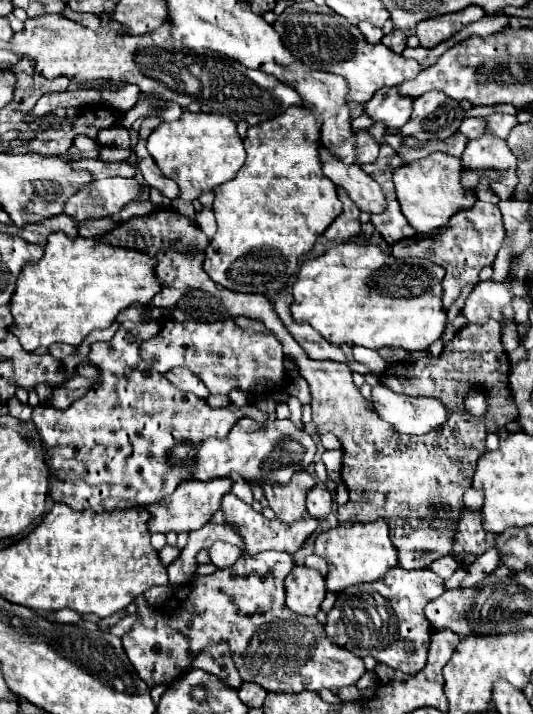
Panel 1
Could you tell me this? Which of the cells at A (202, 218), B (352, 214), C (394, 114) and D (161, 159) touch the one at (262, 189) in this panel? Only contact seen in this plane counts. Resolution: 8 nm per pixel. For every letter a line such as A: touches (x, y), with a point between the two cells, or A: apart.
A: touches (216, 225)
B: touches (340, 213)
C: apart
D: touches (237, 170)

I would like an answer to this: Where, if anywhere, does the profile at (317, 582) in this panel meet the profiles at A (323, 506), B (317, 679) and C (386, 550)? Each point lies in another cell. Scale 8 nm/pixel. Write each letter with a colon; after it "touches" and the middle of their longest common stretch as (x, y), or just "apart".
A: apart
B: touches (284, 598)
C: touches (325, 583)

